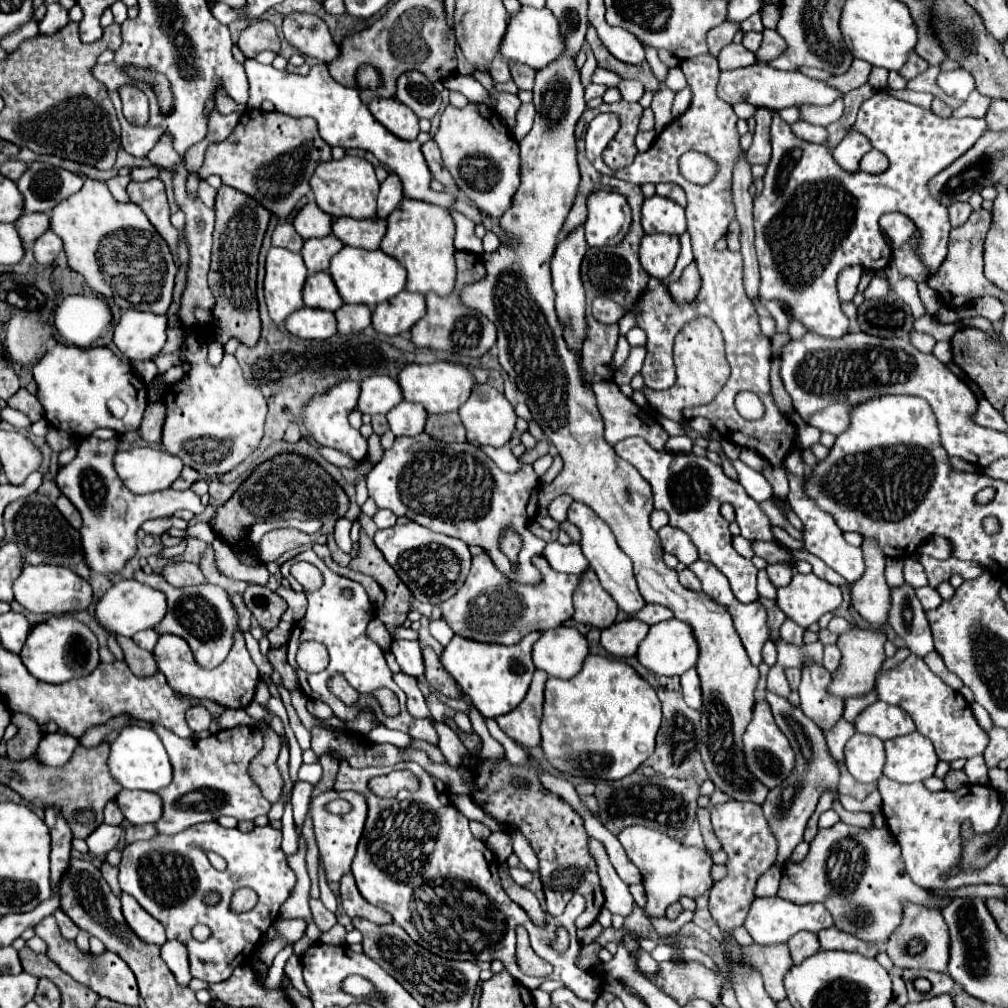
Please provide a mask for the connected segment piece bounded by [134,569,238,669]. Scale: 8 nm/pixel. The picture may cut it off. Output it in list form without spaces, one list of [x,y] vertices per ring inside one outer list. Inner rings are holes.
[[[142,569],[134,571],[134,579],[144,585],[150,585],[152,589],[160,589],[166,595],[168,611],[164,619],[154,627],[154,631],[172,633],[172,635],[186,639],[196,657],[196,663],[200,663],[200,667],[204,669],[214,669],[226,659],[230,651],[230,635],[238,629],[238,617],[222,587],[214,587],[208,583],[192,585],[192,587],[174,587],[166,583],[162,575],[158,573],[148,575]]]

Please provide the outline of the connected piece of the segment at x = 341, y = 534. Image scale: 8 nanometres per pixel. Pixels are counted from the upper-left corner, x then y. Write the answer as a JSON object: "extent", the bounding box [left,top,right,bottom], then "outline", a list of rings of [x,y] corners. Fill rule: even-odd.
{"extent":[334,519,352,553],"outline":[[[338,519],[336,527],[334,527],[334,539],[338,543],[338,547],[346,553],[350,553],[352,549],[352,541],[350,541],[350,527],[352,527],[352,521],[348,519]]]}

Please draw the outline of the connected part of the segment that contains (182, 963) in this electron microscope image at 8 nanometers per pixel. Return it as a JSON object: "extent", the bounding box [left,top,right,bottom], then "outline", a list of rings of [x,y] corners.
{"extent":[160,941,192,987],"outline":[[[166,941],[160,947],[160,955],[162,955],[164,963],[170,967],[170,971],[174,973],[178,985],[186,987],[192,979],[192,975],[188,971],[188,951],[186,951],[186,947],[178,941]]]}

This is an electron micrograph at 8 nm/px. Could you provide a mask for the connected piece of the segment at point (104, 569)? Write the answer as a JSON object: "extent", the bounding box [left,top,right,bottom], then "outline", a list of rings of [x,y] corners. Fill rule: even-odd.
{"extent":[56,437,204,577],"outline":[[[86,437],[80,447],[78,455],[72,463],[62,467],[56,475],[56,483],[60,491],[72,501],[72,505],[82,515],[82,549],[86,565],[92,573],[114,577],[120,575],[126,563],[136,555],[136,543],[138,543],[138,529],[148,519],[158,519],[166,515],[174,515],[178,509],[188,509],[194,515],[204,513],[204,505],[200,497],[186,489],[186,491],[174,491],[164,489],[156,493],[136,495],[132,493],[116,475],[112,467],[112,457],[116,453],[118,439],[102,441],[96,437]]]}

